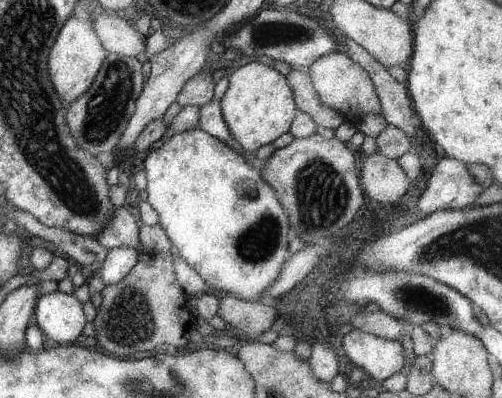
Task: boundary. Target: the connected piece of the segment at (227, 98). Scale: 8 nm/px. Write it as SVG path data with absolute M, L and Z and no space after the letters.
M252 62L234 70L228 81L227 90L219 102L222 121L245 155L253 155L261 146L289 132L298 111L284 76L272 67Z

